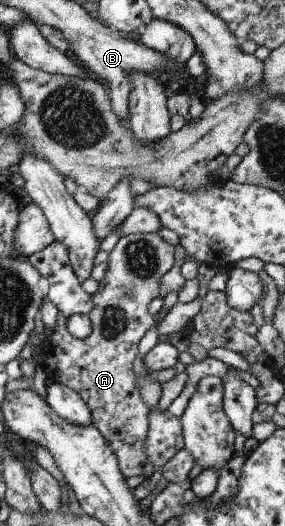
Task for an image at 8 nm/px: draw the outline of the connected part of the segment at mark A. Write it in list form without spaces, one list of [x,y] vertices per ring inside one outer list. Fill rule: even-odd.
[[[157,232],[151,234],[130,234],[122,236],[109,253],[105,278],[99,283],[99,289],[92,294],[93,309],[88,317],[93,330],[87,338],[72,337],[66,329],[66,316],[62,313],[57,317],[50,345],[44,345],[43,359],[40,362],[47,375],[47,381],[56,381],[67,385],[88,405],[94,424],[102,435],[110,442],[116,452],[121,472],[126,478],[134,475],[151,476],[154,465],[144,451],[146,434],[149,430],[149,411],[151,410],[142,399],[136,383],[133,363],[139,355],[139,343],[144,334],[155,324],[155,316],[149,312],[149,305],[156,299],[161,290],[161,279],[174,267],[174,247],[166,243]]]

